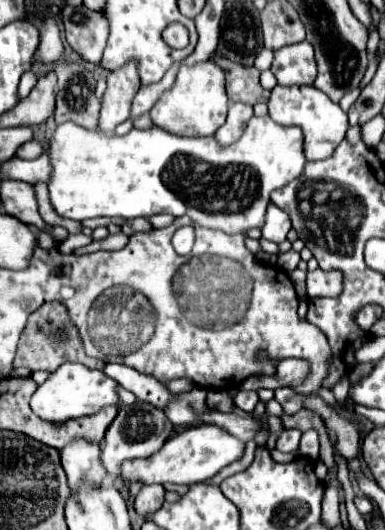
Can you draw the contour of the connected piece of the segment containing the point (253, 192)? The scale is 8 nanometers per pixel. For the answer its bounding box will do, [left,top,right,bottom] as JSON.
[48,115,306,235]

